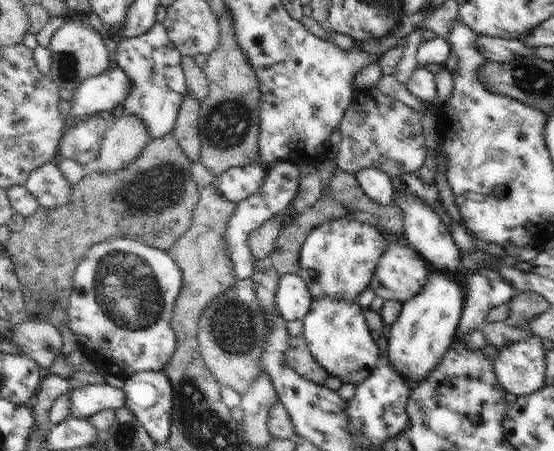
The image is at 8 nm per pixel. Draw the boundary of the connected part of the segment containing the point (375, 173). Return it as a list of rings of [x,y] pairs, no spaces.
[[[363,167],[355,176],[363,192],[377,204],[391,205],[396,196],[391,177],[381,168]]]

